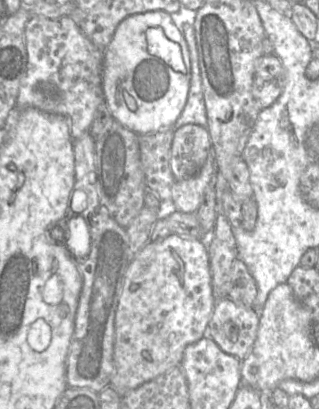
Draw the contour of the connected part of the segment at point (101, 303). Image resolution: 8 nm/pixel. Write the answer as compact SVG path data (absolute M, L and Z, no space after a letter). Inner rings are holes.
M90 132L73 141L75 158L74 191L84 191L87 208L83 213L90 232L90 252L78 263L82 289L75 316L75 329L67 355L68 387L89 388L99 393L110 385L114 373L115 314L123 289L126 270L131 262L131 250L126 228L120 226L101 203L97 191L95 143Z

